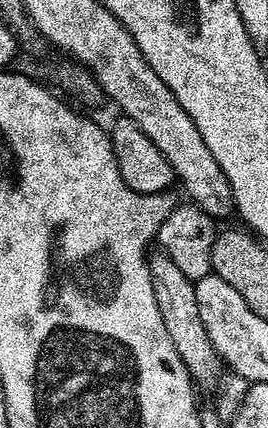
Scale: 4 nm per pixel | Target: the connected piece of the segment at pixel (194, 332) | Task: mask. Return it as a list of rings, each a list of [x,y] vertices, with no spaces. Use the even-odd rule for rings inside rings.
[[[163,251],[153,252],[149,256],[148,270],[154,285],[154,299],[158,299],[158,311],[162,311],[162,323],[166,323],[166,332],[170,334],[170,340],[174,342],[189,376],[197,386],[215,386],[222,376],[222,360],[198,315],[193,282],[182,275],[182,271],[178,271],[178,267],[170,260],[170,255]]]

